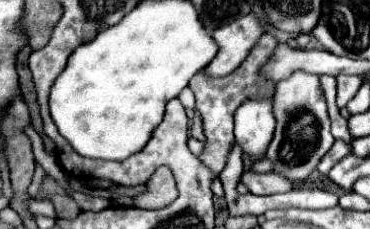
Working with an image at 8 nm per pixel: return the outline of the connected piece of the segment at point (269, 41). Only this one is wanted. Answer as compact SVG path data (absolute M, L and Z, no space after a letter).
M265 33L259 39L259 43L251 49L249 57L233 73L229 73L225 77L207 77L205 71L199 71L189 83L191 91L195 91L195 99L197 99L195 109L199 111L201 119L203 119L203 133L205 133L205 149L199 155L199 159L215 175L219 175L223 171L229 151L233 149L233 113L235 113L235 109L249 99L273 97L273 83L265 83L265 79L261 79L261 75L257 75L257 71L261 71L261 63L265 63L265 59L269 59L269 55L273 55L273 47L277 47L275 37Z

